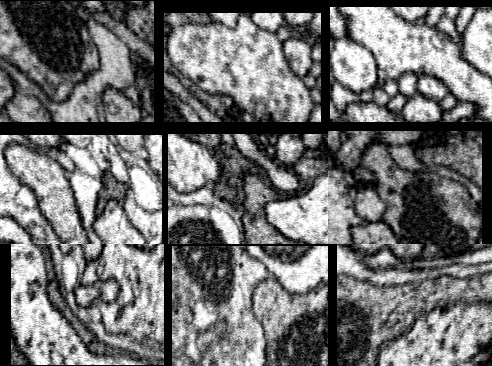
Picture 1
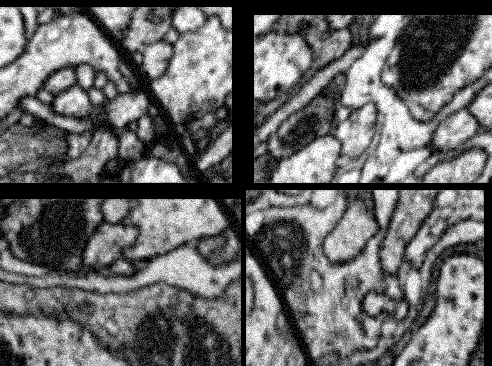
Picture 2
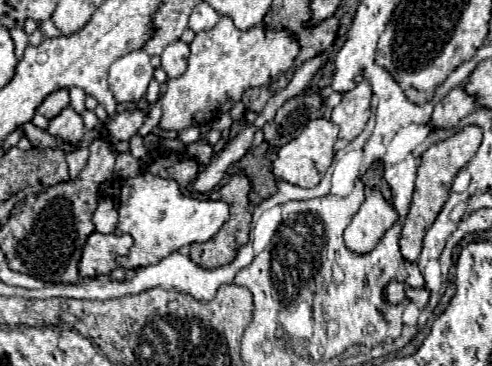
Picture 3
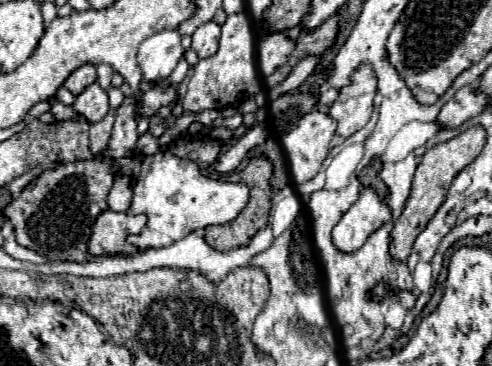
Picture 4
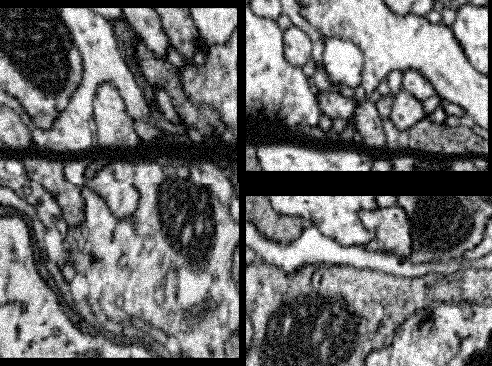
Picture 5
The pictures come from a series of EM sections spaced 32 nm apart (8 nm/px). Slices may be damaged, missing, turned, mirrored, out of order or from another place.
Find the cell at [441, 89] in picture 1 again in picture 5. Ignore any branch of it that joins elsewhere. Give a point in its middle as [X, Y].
[413, 83]

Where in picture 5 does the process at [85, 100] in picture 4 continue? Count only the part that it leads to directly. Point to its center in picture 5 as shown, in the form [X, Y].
[405, 111]

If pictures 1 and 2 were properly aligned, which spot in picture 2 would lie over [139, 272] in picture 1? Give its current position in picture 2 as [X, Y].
[342, 287]

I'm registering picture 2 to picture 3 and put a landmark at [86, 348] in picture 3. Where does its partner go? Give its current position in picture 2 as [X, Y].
[86, 338]

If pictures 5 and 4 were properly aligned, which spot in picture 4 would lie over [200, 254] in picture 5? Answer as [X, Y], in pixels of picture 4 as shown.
[305, 275]

